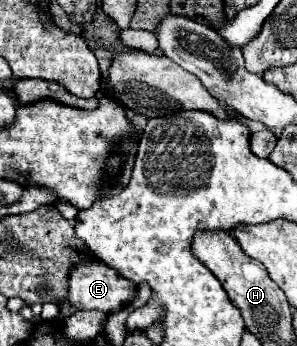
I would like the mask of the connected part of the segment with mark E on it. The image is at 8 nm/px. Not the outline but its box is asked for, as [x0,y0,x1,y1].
[64,260,138,314]

